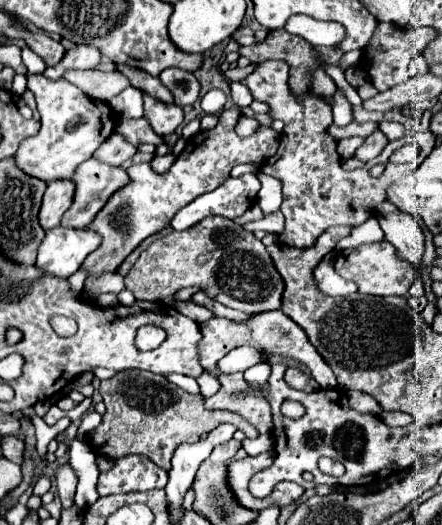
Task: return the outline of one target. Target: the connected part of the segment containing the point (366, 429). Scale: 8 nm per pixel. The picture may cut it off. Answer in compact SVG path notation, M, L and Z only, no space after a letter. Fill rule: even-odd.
M272 364L270 374L270 392L266 400L272 406L274 416L274 462L266 470L260 470L252 476L248 488L254 498L266 498L278 482L296 482L302 488L314 488L318 484L336 484L336 486L366 486L372 482L386 480L388 476L406 470L410 462L410 428L390 428L378 416L362 414L348 404L348 394L344 390L314 390L302 392L290 388L284 380L288 366ZM284 400L298 400L306 408L306 416L300 420L290 420L280 412ZM330 456L346 466L342 478L326 476L318 470L318 458Z

